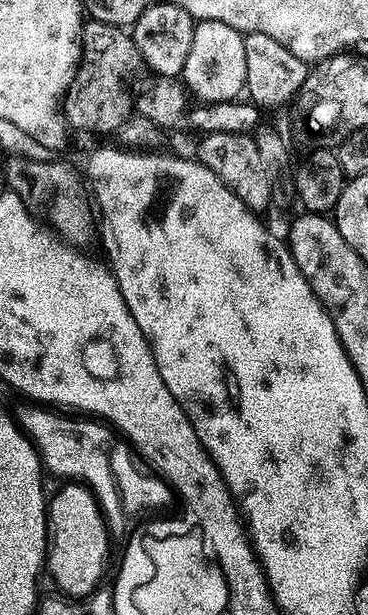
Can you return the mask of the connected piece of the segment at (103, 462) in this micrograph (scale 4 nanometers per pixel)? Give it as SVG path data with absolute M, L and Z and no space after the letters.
M30 405L30 408L23 413L22 419L20 415L20 423L27 432L38 431L39 439L36 439L36 446L45 470L49 474L51 471L54 475L70 475L66 477L79 484L91 485L95 498L104 508L109 530L114 533L122 530L125 532L128 515L122 510L122 498L110 468L111 428L93 418L71 417L69 414L59 413L42 405Z

